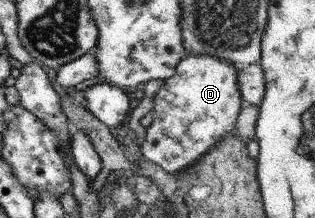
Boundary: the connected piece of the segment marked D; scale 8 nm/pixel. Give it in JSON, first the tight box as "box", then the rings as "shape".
{"box":[140,55,245,176],"shape":[[[187,55],[183,58],[176,65],[176,73],[166,79],[164,85],[151,98],[155,118],[147,128],[145,140],[141,145],[140,151],[144,158],[174,176],[199,163],[212,147],[216,149],[216,145],[220,145],[226,133],[235,131],[237,118],[245,105],[238,89],[236,75],[237,70],[232,63],[210,55]]]}

